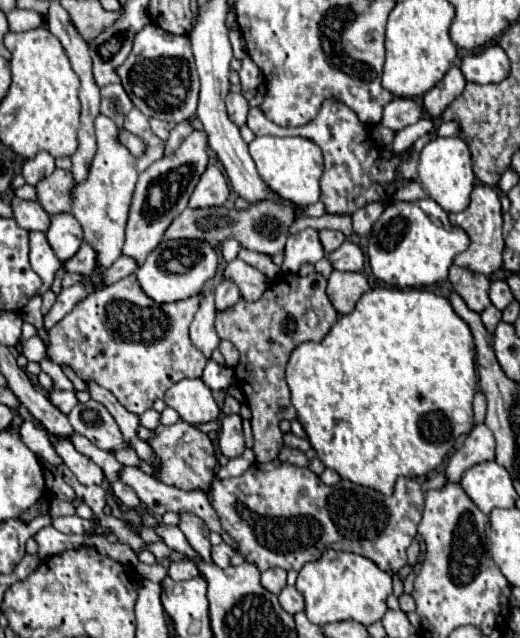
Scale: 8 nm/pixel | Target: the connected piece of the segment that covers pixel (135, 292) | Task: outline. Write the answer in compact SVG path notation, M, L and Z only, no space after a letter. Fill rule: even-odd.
M135 276L91 292L49 330L47 358L69 364L83 380L95 380L107 388L123 408L143 414L167 388L183 378L201 378L209 358L201 356L189 340L189 324L199 308L201 296L157 304L139 288Z

